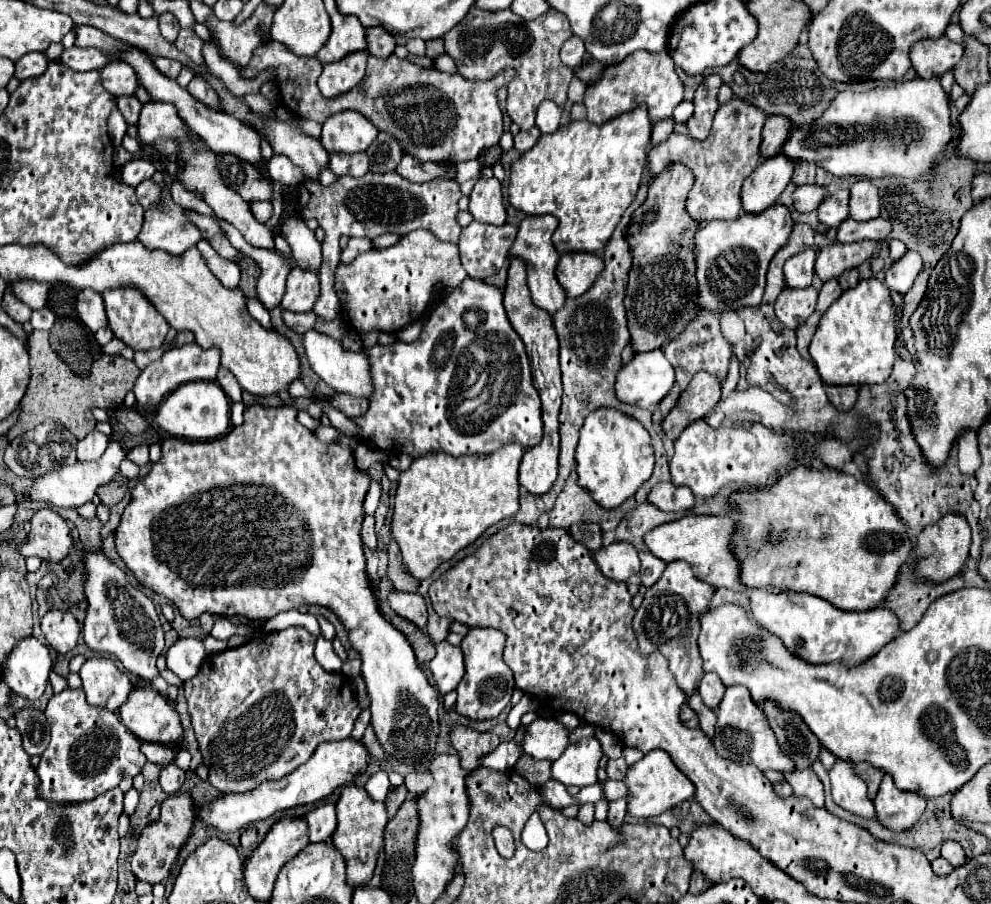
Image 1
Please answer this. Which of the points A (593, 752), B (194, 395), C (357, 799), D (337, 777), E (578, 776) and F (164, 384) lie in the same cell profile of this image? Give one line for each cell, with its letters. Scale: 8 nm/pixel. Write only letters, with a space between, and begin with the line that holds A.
A E
B
C
D
F

